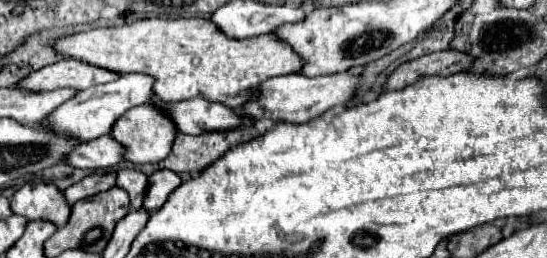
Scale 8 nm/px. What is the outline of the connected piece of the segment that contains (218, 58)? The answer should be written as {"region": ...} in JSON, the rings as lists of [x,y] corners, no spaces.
{"region":[[[142,19],[112,29],[90,29],[56,41],[56,51],[96,67],[124,73],[148,73],[156,77],[156,97],[168,103],[202,97],[240,109],[254,99],[256,87],[266,79],[290,75],[304,67],[304,59],[276,35],[232,39],[222,35],[210,19]]]}

